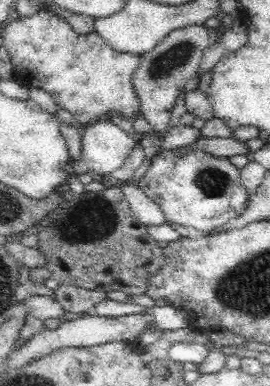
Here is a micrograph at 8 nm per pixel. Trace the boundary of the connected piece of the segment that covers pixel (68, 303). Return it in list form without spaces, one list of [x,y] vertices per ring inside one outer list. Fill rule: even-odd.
[[[59,284],[53,295],[67,317],[89,314],[98,303],[110,299],[105,291],[87,290],[70,284]]]

